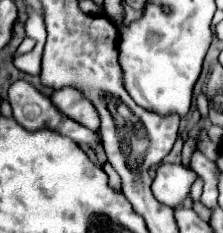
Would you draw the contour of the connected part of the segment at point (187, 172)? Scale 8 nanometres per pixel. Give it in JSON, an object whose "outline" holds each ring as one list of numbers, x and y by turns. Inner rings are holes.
{"outline":[[160,164,152,182,152,194,158,202,178,208,190,194,190,186,196,180,196,172,182,164]]}

